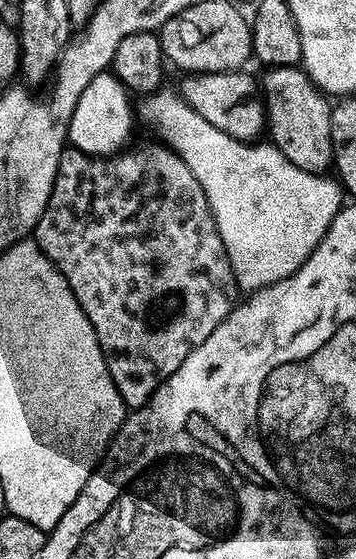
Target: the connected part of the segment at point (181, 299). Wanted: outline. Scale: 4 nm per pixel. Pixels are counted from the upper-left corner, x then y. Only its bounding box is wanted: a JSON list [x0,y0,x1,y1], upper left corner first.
[32,145,240,411]

